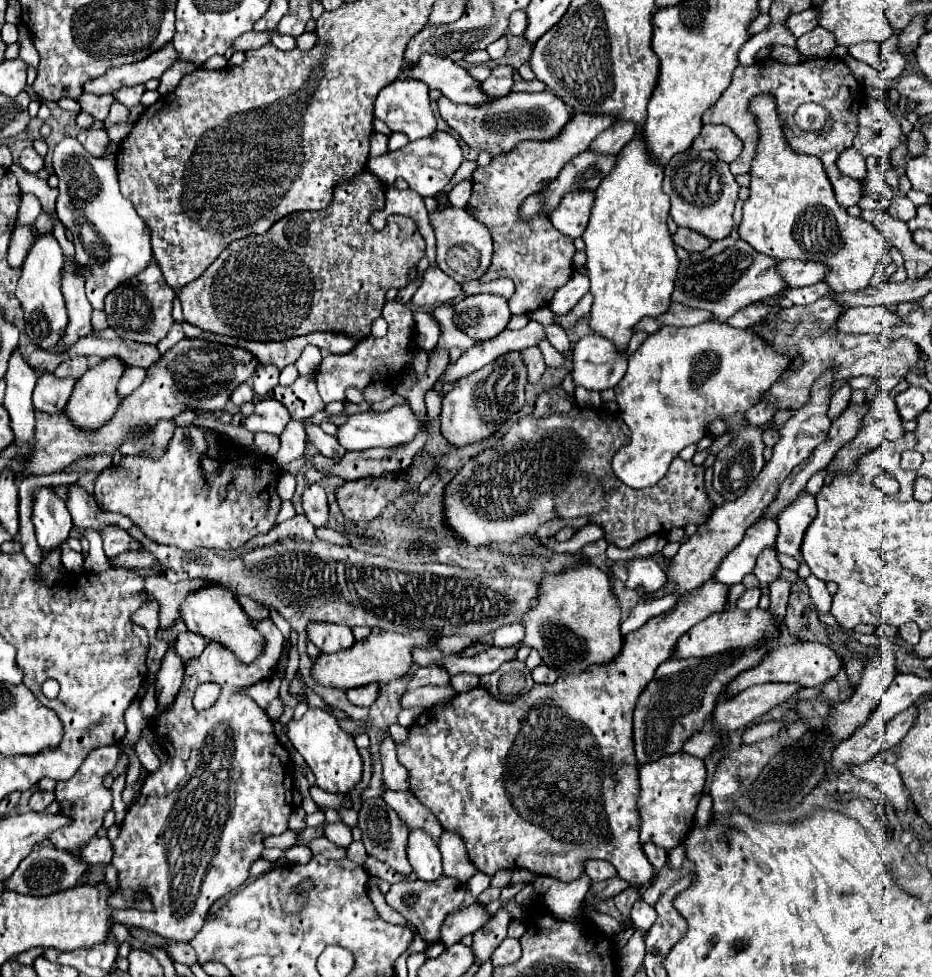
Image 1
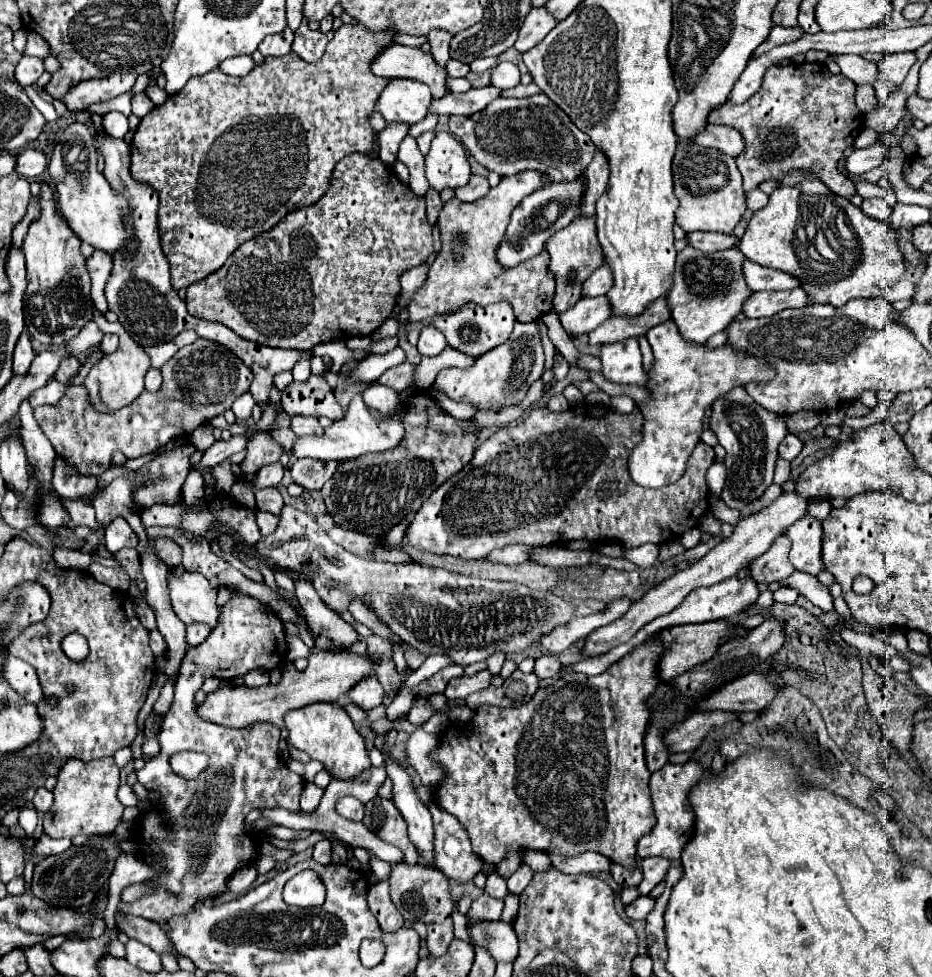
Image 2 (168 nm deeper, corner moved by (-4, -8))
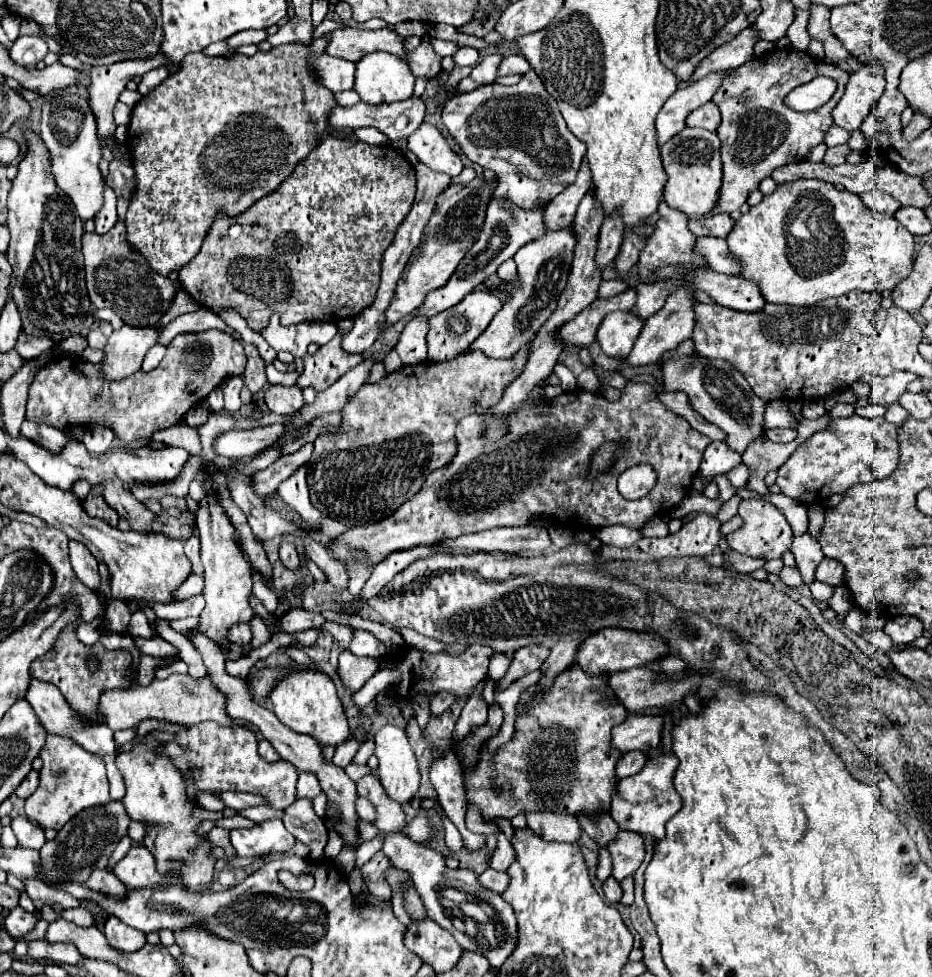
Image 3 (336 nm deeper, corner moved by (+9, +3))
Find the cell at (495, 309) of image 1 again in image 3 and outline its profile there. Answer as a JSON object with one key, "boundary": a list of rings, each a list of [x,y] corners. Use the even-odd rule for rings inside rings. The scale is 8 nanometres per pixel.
{"boundary":[[[476,289],[468,297],[464,297],[454,309],[448,309],[444,313],[438,313],[428,321],[428,335],[426,335],[426,345],[428,345],[428,359],[430,361],[450,361],[464,351],[470,349],[470,345],[484,333],[492,317],[500,311],[502,301],[486,289]]]}

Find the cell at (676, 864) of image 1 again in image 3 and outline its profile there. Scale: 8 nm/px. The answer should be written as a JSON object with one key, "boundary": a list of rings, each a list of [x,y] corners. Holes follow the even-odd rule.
{"boundary":[[[632,877],[624,879],[620,885],[622,885],[622,899],[620,899],[620,903],[622,905],[630,905],[634,901],[634,881],[632,881]]]}

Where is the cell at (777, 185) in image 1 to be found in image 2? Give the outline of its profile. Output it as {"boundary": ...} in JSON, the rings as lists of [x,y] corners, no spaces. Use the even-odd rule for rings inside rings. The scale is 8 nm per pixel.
{"boundary":[[[787,172],[779,186],[769,196],[765,208],[753,214],[741,238],[739,250],[753,262],[769,268],[777,268],[797,276],[803,290],[817,304],[843,306],[851,298],[877,298],[883,296],[889,286],[899,282],[905,274],[905,258],[897,248],[895,230],[879,220],[873,220],[853,206],[849,200],[829,192],[813,172]]]}

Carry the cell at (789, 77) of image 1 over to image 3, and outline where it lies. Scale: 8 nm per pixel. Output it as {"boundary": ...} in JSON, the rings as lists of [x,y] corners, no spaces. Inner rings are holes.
{"boundary":[[[794,47],[786,49],[774,49],[770,53],[764,53],[762,57],[754,57],[746,65],[740,65],[732,69],[712,101],[720,107],[722,123],[718,125],[716,133],[722,141],[722,189],[720,199],[716,203],[716,209],[712,209],[710,215],[716,213],[732,213],[740,209],[748,195],[758,189],[760,181],[770,177],[770,173],[778,167],[784,167],[788,163],[798,163],[800,159],[808,157],[808,151],[824,141],[824,133],[830,129],[832,121],[832,109],[844,95],[848,73],[824,63],[822,59],[816,59],[808,55],[806,51],[798,51]],[[818,75],[832,77],[838,83],[838,89],[830,101],[810,113],[798,113],[786,107],[784,97],[798,85],[804,85],[812,81]]]}

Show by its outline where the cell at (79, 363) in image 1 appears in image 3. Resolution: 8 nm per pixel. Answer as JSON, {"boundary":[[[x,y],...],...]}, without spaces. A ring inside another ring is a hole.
{"boundary":[[[20,331],[20,337],[16,339],[16,351],[20,353],[20,357],[24,359],[34,359],[38,357],[44,349],[52,349],[54,347],[54,341],[44,335],[44,337],[36,337],[36,335],[28,335],[24,331]]]}

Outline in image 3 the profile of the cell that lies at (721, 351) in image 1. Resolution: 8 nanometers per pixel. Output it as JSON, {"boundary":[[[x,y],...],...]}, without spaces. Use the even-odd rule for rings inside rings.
{"boundary":[[[654,281],[654,283],[638,283],[636,285],[636,293],[638,293],[638,301],[636,301],[636,315],[640,319],[648,319],[652,313],[656,313],[658,309],[664,307],[664,297],[668,297],[668,293],[672,293],[672,289],[676,289],[676,281]]]}

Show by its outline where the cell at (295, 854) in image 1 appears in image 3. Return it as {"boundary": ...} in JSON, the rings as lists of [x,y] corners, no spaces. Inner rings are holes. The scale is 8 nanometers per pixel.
{"boundary":[[[296,799],[292,805],[284,809],[282,817],[286,829],[302,843],[310,847],[310,859],[322,861],[324,847],[328,843],[328,831],[324,819],[314,813],[312,799]]]}

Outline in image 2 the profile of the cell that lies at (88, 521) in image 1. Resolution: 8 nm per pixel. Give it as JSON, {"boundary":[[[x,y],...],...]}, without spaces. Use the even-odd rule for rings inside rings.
{"boundary":[[[55,458],[53,488],[65,500],[87,502],[97,494],[97,478],[95,476],[81,476],[73,468],[69,468],[61,458]]]}

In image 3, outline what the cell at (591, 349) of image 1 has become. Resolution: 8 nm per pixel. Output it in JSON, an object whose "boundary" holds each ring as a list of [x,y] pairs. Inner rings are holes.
{"boundary":[[[608,313],[600,323],[596,341],[608,357],[626,357],[642,327],[644,321],[634,313]]]}

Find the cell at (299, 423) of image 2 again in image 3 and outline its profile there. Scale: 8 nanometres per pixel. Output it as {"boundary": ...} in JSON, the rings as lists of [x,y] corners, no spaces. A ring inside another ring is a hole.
{"boundary":[[[270,385],[264,393],[264,399],[266,399],[268,409],[280,417],[288,417],[304,405],[302,389],[298,385],[292,385],[292,387]]]}

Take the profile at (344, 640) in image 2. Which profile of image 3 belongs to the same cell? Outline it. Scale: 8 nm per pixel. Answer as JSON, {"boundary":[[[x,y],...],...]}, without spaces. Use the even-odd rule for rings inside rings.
{"boundary":[[[282,541],[282,543],[280,543],[280,559],[282,559],[282,563],[284,563],[288,569],[298,571],[298,567],[300,567],[300,555],[298,555],[296,543],[292,543],[292,541]]]}

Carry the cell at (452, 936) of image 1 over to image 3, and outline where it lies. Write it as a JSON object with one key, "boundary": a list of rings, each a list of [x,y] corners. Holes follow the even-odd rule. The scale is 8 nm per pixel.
{"boundary":[[[486,869],[482,875],[480,875],[480,883],[486,887],[486,889],[492,889],[496,893],[502,893],[506,887],[508,887],[508,873],[504,871],[496,871],[496,869]]]}

